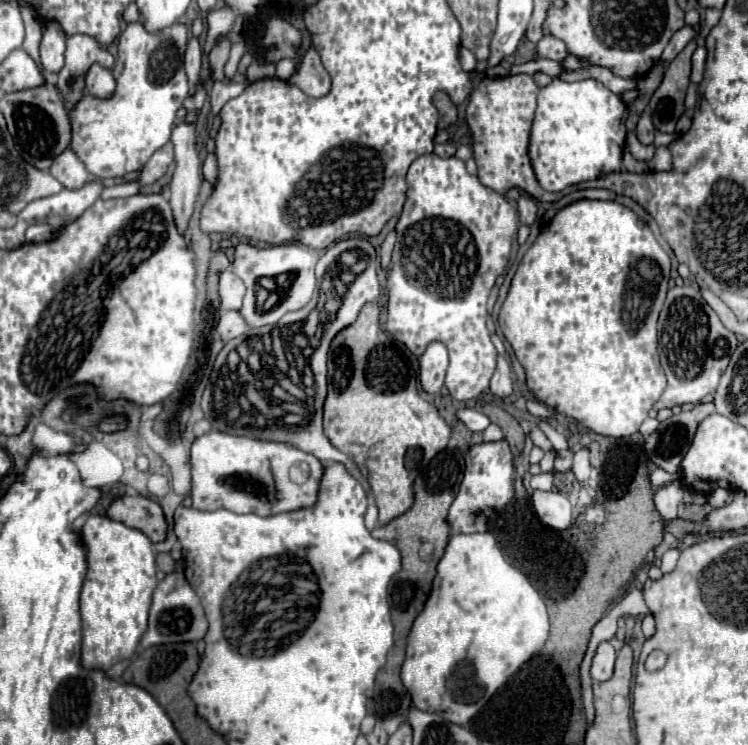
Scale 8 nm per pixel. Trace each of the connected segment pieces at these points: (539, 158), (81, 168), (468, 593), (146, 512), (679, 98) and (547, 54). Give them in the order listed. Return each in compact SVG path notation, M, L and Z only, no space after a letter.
M554 78L548 86L540 88L538 108L536 108L536 116L530 132L530 144L528 144L528 156L540 186L548 192L558 192L564 190L566 186L598 178L600 174L622 170L626 118L628 118L628 106L622 102L620 96L612 94L598 80L586 78L576 82L564 82L562 78Z
M66 148L60 156L56 156L56 162L52 162L50 166L50 174L66 188L72 188L72 190L82 188L90 176L86 166L70 148Z
M490 532L452 534L442 560L438 562L426 606L416 616L408 634L406 660L400 678L418 710L438 712L448 722L466 726L486 706L488 698L544 646L546 638L548 612L542 596L516 566L504 560L496 538Z
M122 496L110 506L106 516L144 532L152 542L166 540L168 532L166 516L160 504L146 496Z
M692 40L666 68L664 80L658 90L650 98L650 110L656 130L674 132L678 118L684 114L684 96L690 84L690 58L696 50L696 42Z
M552 34L542 36L542 40L536 44L536 52L542 58L550 58L550 60L558 60L558 62L562 62L566 56L570 56L564 42L560 42L560 38L556 38Z

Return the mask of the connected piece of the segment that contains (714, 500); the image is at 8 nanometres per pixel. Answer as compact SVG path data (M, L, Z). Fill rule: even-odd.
M716 488L710 496L708 496L708 504L712 508L720 508L720 506L726 506L732 502L732 492L726 490L726 488Z

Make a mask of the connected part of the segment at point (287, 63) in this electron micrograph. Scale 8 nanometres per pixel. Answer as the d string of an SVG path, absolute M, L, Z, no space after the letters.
M282 58L282 60L276 64L276 78L288 80L292 74L294 74L294 60Z

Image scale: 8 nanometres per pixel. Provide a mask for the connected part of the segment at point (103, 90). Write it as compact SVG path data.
M94 64L86 76L86 90L88 90L88 94L92 94L96 98L106 100L106 98L112 98L114 90L116 90L116 80L110 70Z

